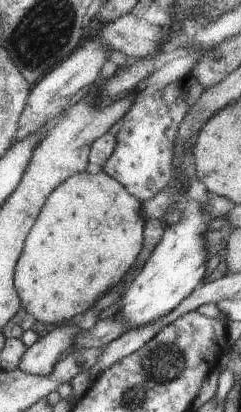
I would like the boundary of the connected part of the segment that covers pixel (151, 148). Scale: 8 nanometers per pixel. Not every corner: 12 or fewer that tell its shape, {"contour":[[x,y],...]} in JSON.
{"contour":[[191,73],[121,118],[103,172],[142,203],[173,176],[180,123],[204,92]]}

